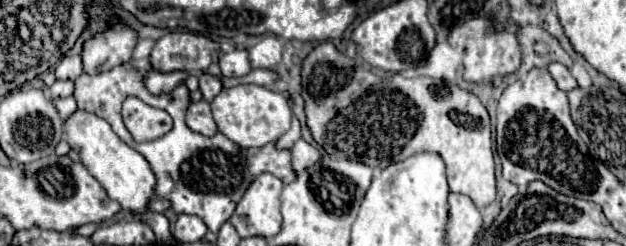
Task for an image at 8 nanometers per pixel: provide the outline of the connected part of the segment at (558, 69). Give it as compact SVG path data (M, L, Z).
M552 63L550 67L548 67L548 71L550 71L550 75L552 75L552 79L556 81L556 85L562 89L562 91L572 91L572 89L576 89L578 85L576 85L576 79L570 75L570 71L562 65L562 63Z

